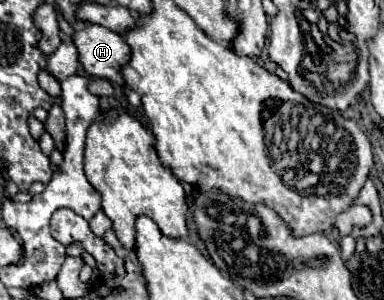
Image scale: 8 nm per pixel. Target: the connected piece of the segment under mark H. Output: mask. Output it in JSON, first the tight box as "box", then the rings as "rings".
{"box":[72,25,130,88],"rings":[[[88,25],[72,35],[72,43],[78,49],[78,61],[90,77],[116,81],[125,88],[118,69],[130,59],[130,47],[118,33],[100,25]]]}

